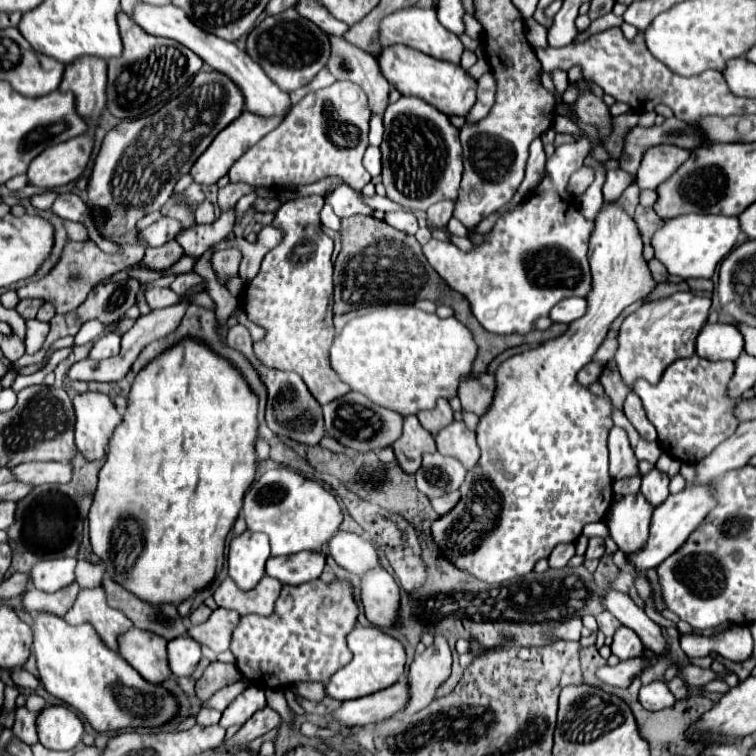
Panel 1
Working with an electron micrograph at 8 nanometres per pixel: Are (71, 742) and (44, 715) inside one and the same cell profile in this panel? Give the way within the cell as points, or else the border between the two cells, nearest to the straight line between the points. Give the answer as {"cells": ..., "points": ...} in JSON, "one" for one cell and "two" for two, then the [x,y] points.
{"cells":"one","points":[[56,726]]}

